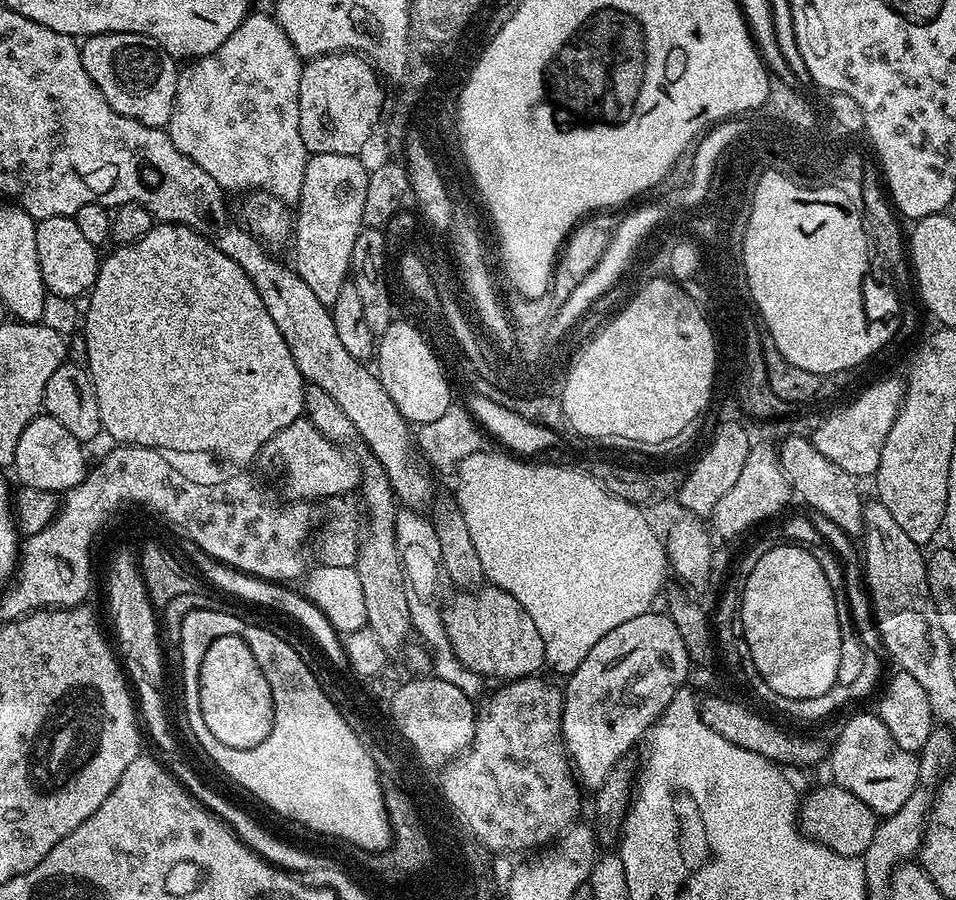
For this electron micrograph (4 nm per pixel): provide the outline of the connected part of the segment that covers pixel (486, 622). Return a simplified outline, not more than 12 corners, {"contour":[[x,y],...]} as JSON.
{"contour":[[495,586],[442,608],[463,668],[500,682],[545,667],[534,618]]}

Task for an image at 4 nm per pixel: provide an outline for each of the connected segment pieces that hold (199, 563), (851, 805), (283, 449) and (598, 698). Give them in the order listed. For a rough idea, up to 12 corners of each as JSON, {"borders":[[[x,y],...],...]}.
{"borders":[[[183,539],[184,556],[217,591],[292,618],[335,671],[341,635],[303,593],[258,579]],[[828,782],[798,804],[798,827],[834,854],[863,857],[878,817]],[[290,422],[262,452],[292,502],[344,496],[358,464],[314,422]],[[656,610],[614,626],[563,685],[564,750],[601,788],[685,687]]]}

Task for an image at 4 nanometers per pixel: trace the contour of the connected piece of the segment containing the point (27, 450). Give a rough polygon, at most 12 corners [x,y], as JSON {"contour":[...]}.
{"contour":[[52,416],[22,430],[21,485],[63,494],[84,480],[85,445]]}

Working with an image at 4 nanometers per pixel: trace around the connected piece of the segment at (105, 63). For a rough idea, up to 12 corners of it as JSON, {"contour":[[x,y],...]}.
{"contour":[[85,36],[82,66],[118,114],[164,128],[178,64],[154,38]]}

